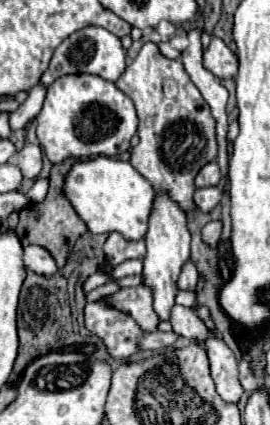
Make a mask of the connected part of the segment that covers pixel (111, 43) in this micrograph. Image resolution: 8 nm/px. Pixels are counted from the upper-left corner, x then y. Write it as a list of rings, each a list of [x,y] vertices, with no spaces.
[[[83,27],[75,33],[71,33],[53,53],[53,59],[49,63],[49,69],[41,75],[39,83],[49,87],[59,75],[67,75],[67,73],[91,73],[91,75],[99,75],[107,81],[117,81],[121,77],[121,73],[125,71],[125,49],[121,47],[121,41],[117,35],[113,35],[111,31],[103,29],[103,27]]]

